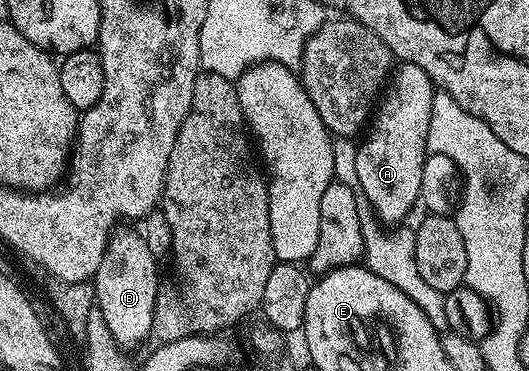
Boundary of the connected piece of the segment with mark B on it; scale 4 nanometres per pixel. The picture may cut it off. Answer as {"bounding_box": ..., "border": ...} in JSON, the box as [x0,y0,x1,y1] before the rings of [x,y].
{"bounding_box":[92,229,163,348],"border":[[[118,229],[110,238],[103,264],[99,264],[92,279],[96,294],[96,309],[101,311],[111,336],[122,348],[137,346],[153,333],[153,313],[157,307],[157,296],[163,289],[161,278],[157,275],[158,255],[145,243],[136,229]]]}

